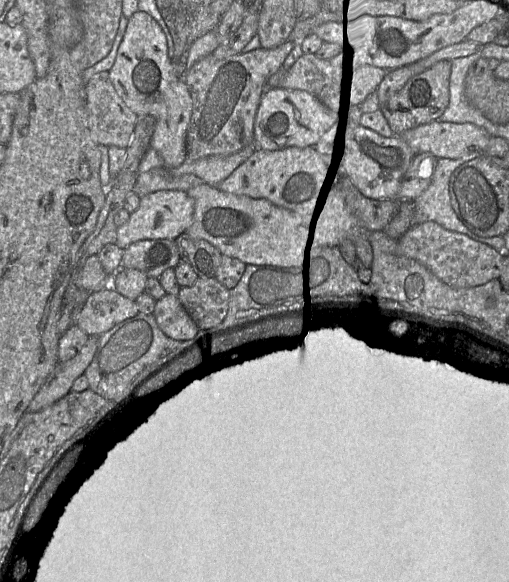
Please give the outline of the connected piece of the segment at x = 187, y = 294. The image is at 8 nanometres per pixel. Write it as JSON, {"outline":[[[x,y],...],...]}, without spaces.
{"outline":[[[198,277],[192,287],[181,287],[177,297],[199,330],[207,330],[225,319],[229,293],[215,277]]]}

